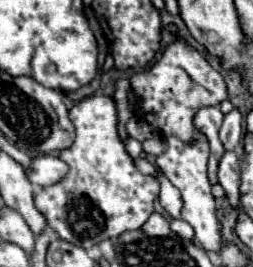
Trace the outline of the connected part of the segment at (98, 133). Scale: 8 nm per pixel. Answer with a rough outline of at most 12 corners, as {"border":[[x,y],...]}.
{"border":[[81,99],[67,177],[35,205],[89,249],[141,229],[159,181],[137,171],[115,101]]}

